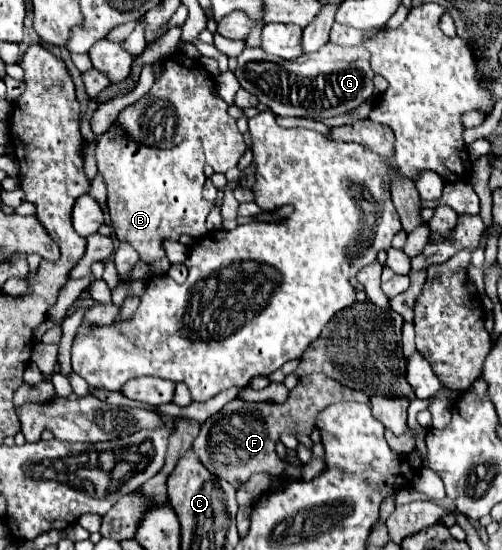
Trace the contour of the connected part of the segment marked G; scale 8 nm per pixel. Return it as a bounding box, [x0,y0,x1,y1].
[235,43,373,119]

